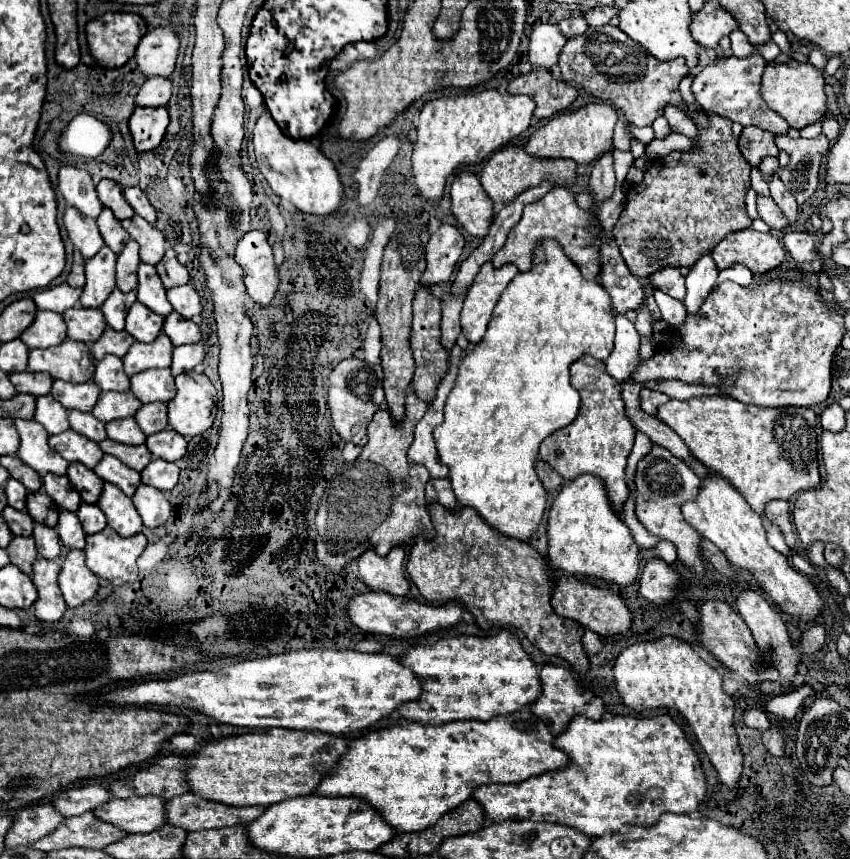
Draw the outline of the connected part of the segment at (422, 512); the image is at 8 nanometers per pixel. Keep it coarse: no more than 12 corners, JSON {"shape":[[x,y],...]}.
{"shape":[[428,402],[380,408],[330,482],[316,552],[336,574],[432,532],[430,474],[406,456]]}

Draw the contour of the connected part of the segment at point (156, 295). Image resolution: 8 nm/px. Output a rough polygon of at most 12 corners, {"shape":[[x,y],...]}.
{"shape":[[138,266],[138,300],[160,316],[172,306],[154,266]]}

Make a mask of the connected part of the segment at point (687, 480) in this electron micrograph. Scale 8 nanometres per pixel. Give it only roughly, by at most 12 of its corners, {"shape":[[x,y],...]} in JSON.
{"shape":[[658,444],[638,462],[636,516],[702,574],[680,506],[700,476]]}

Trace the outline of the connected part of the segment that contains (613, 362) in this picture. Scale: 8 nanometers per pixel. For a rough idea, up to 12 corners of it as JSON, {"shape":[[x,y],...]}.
{"shape":[[616,314],[616,344],[606,370],[616,382],[640,360],[640,334]]}

